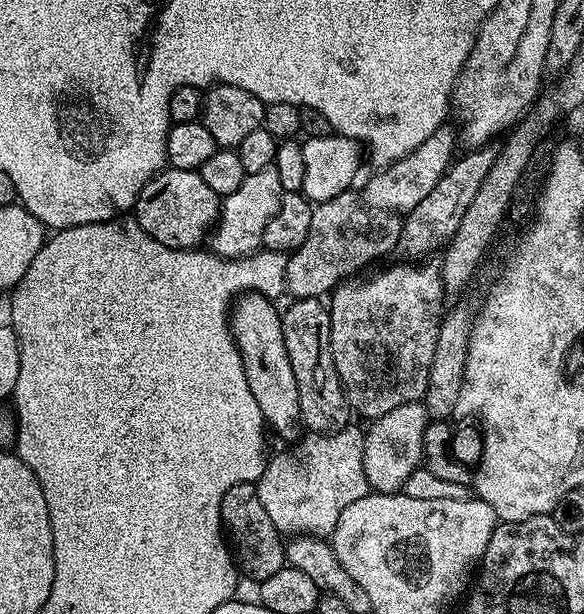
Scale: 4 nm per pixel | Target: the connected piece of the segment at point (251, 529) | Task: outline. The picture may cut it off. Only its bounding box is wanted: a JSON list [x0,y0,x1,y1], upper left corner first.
[221,483,286,582]

